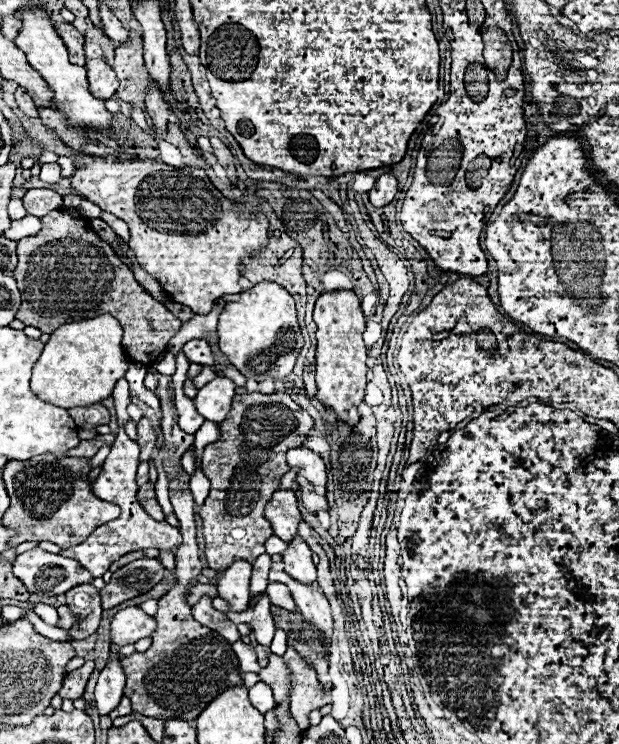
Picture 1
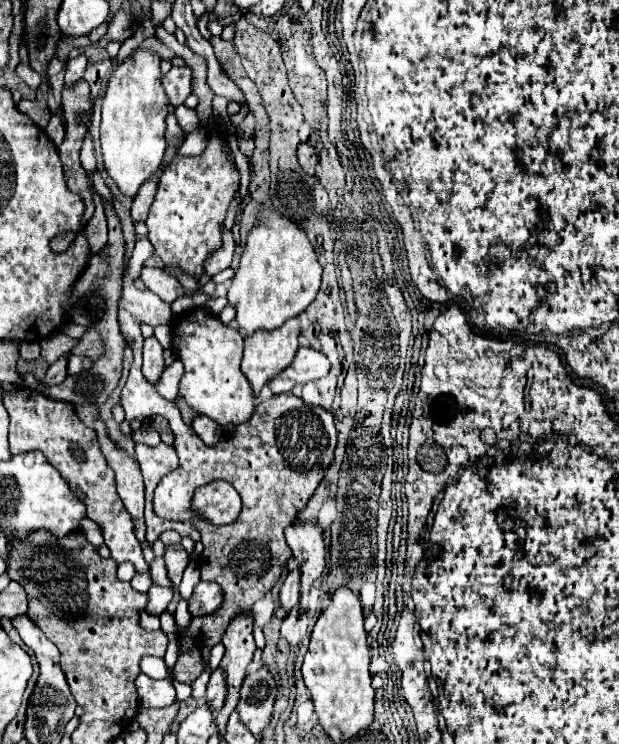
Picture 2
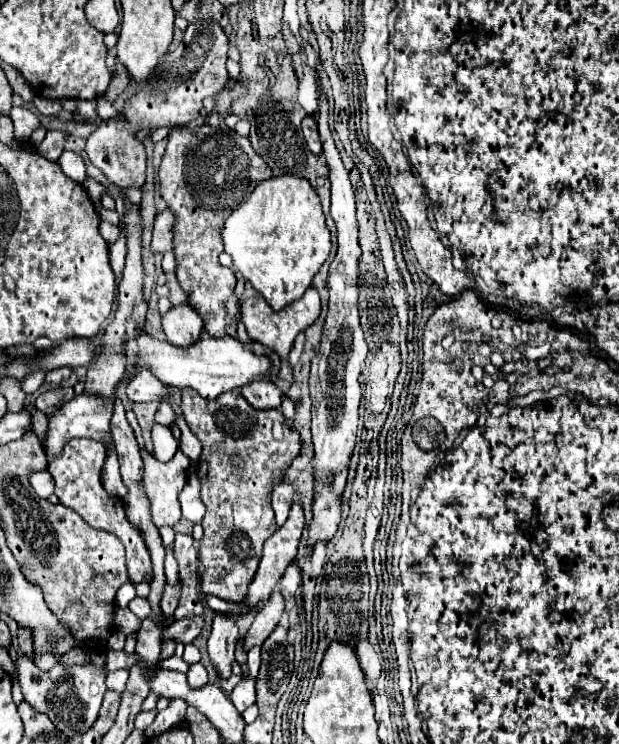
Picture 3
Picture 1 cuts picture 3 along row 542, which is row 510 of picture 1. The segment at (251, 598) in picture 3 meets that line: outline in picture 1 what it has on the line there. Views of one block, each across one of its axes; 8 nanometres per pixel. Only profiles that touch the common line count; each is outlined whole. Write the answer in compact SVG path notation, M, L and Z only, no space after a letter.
M278 488L272 498L268 500L264 508L264 516L270 522L274 536L282 538L284 542L290 542L292 536L296 536L298 524L302 520L298 510L298 500L292 490Z

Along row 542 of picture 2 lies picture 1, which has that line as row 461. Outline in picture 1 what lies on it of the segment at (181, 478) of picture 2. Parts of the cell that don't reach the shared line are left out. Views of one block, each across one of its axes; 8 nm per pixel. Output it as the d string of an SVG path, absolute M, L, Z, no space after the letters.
M286 392L274 394L236 394L232 398L232 408L224 422L218 424L220 438L204 448L202 454L202 470L208 476L212 490L206 502L200 508L200 518L204 524L204 540L206 540L206 560L210 568L224 570L224 566L232 564L232 558L248 558L248 562L256 562L260 554L264 554L264 542L272 536L272 528L264 518L264 506L280 486L280 478L290 470L286 468L286 452L292 446L300 446L312 430L312 418L306 410L292 402Z

